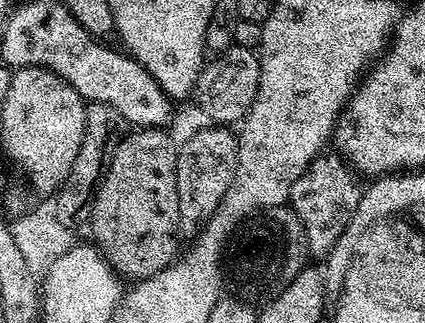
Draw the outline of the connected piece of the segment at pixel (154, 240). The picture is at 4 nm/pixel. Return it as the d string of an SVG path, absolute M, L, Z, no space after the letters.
M155 127L130 130L129 134L115 149L105 177L97 186L97 195L89 208L88 226L93 227L96 246L109 260L118 276L130 275L130 280L140 281L157 275L164 267L178 258L179 236L179 193L175 181L178 144L168 135L168 130Z

